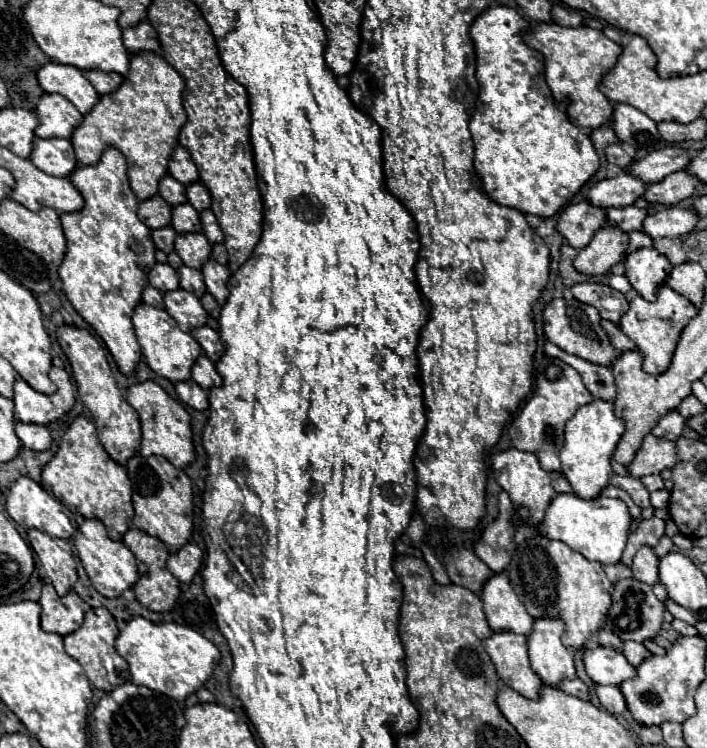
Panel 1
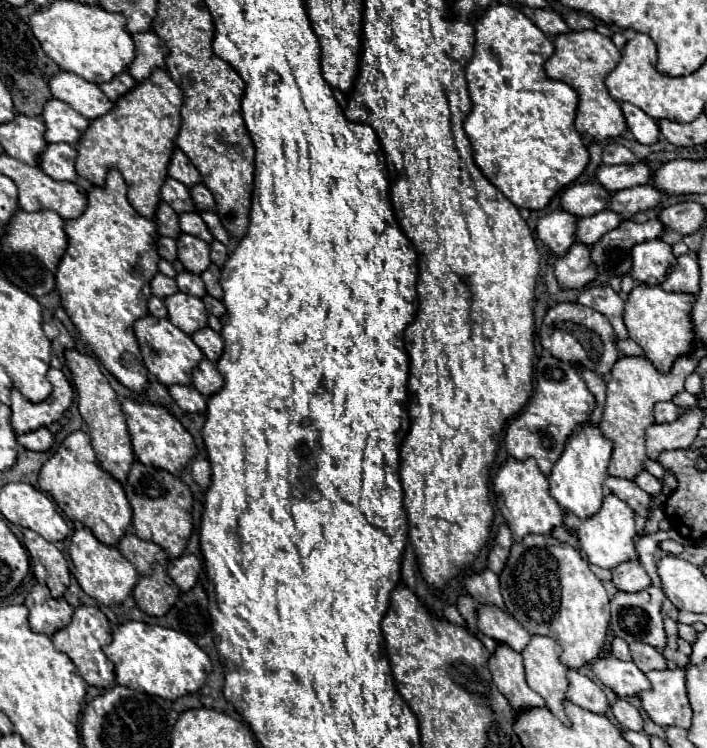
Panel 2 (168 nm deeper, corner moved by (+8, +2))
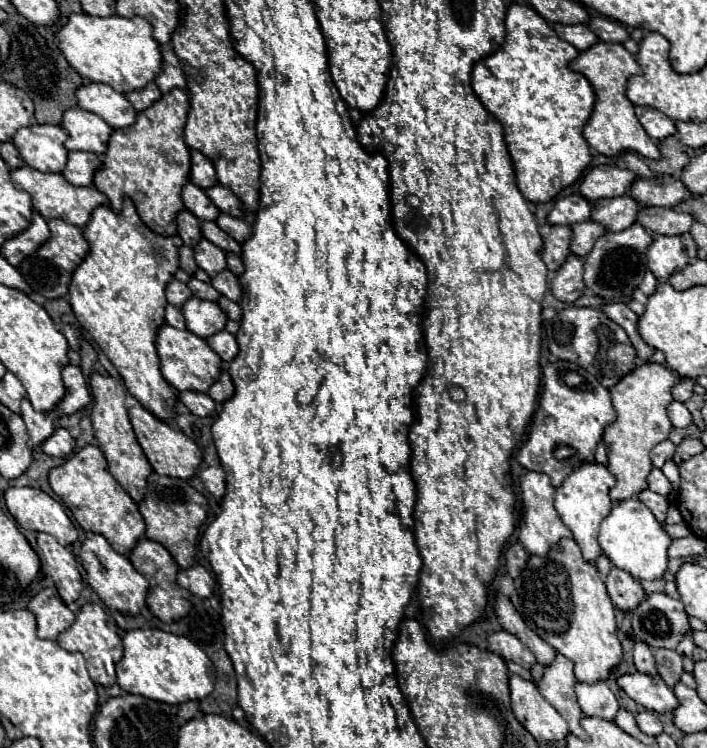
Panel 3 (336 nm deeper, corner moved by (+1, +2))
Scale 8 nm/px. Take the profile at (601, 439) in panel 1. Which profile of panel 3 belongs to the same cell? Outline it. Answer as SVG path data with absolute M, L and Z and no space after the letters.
M585 464L577 470L573 470L573 474L567 476L567 480L557 488L555 494L555 510L559 512L561 520L567 524L567 528L573 532L575 542L581 548L583 560L593 564L601 554L601 546L597 542L597 532L599 532L599 524L609 516L609 510L613 508L611 500L609 500L609 490L613 486L613 474L609 474L609 470L601 464Z

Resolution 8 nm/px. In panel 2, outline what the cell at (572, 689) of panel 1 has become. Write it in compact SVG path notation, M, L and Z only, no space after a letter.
M572 670L572 676L568 680L570 680L570 686L566 690L566 698L570 702L590 712L596 712L596 714L604 714L608 710L608 700L604 692L588 676Z

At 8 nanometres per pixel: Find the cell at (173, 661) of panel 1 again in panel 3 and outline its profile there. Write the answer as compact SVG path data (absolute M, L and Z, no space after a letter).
M129 630L123 638L123 648L123 658L117 664L117 684L127 694L137 694L165 704L183 704L189 700L201 700L213 690L213 662L185 636L163 630Z

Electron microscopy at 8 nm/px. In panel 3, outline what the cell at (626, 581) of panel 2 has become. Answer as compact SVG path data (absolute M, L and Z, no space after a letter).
M611 568L609 576L605 578L605 586L613 606L623 612L637 608L645 600L645 592L641 584L631 574L625 574L623 570Z

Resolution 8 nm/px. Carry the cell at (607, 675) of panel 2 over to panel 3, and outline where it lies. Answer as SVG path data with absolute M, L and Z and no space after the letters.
M635 672L635 674L621 676L617 682L627 696L631 696L637 704L657 714L673 712L679 706L675 692L659 676L647 676L647 674Z

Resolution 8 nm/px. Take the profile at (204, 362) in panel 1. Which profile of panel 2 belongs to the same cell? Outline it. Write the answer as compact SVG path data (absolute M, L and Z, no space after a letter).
M202 358L192 372L192 384L204 396L218 392L222 388L222 376L218 374L214 362L210 362L208 358Z

